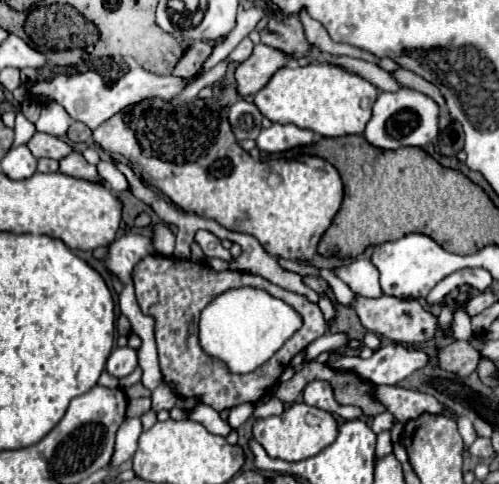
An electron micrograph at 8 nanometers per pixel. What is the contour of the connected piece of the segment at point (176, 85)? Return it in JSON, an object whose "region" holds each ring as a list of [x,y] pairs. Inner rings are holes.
{"region":[[[135,68],[135,70],[129,70],[113,86],[107,86],[97,72],[89,70],[83,74],[71,74],[71,76],[59,74],[51,82],[39,82],[33,86],[31,94],[37,98],[51,98],[51,100],[59,102],[69,112],[69,116],[75,120],[109,120],[113,114],[125,110],[127,106],[135,106],[135,104],[141,104],[141,102],[153,100],[153,98],[169,100],[175,94],[179,94],[189,82],[191,80],[183,80],[183,78],[175,78],[175,76],[159,76],[159,74],[151,74],[143,68]]]}

